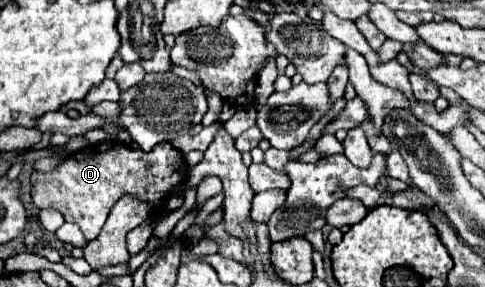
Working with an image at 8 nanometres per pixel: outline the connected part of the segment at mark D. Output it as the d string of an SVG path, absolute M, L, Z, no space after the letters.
M105 141L99 145L89 145L73 153L71 157L65 157L49 173L33 171L31 197L39 209L53 207L61 211L67 221L73 219L83 231L85 239L93 241L99 237L113 205L123 195L133 195L139 201L149 203L151 213L161 211L169 193L173 193L187 181L187 173L189 165L185 161L185 155L171 143L159 143L149 153L143 153L123 143Z

